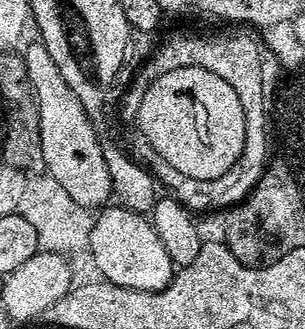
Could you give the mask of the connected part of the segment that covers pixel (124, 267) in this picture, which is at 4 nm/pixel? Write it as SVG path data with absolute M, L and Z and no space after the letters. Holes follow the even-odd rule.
M108 206L93 219L92 233L88 244L92 248L92 260L101 272L103 279L139 292L161 292L172 281L174 265L166 246L158 242L151 219L129 208ZM104 212L104 213L103 213Z

